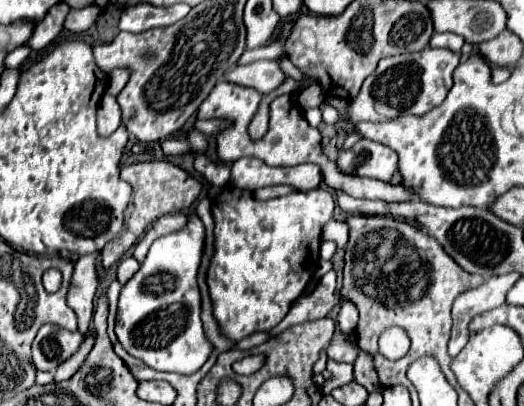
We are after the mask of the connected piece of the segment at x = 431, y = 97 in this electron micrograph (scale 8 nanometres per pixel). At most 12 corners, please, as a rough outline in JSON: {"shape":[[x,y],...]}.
{"shape":[[459,53],[383,57],[347,125],[439,107]]}

